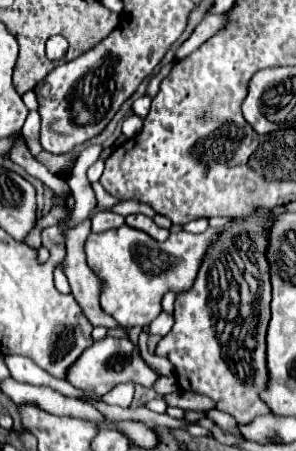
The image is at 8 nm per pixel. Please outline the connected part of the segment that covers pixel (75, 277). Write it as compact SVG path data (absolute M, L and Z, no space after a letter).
M84 220L80 226L76 226L76 228L72 228L72 230L68 230L68 232L66 232L66 250L68 250L68 254L66 254L66 258L64 258L64 262L62 262L62 264L64 264L66 276L68 276L68 280L70 280L72 294L74 294L74 298L80 302L80 306L82 306L82 310L84 310L86 318L88 318L88 320L90 320L94 326L123 329L130 340L135 342L138 348L138 336L141 333L142 328L125 328L118 326L118 322L116 322L114 318L110 318L108 314L104 314L104 312L100 310L100 290L104 288L104 284L100 282L100 276L98 276L98 274L96 274L96 272L94 272L94 270L88 266L88 262L86 262L86 254L84 254L84 242L86 242L88 234L90 234L90 220Z

